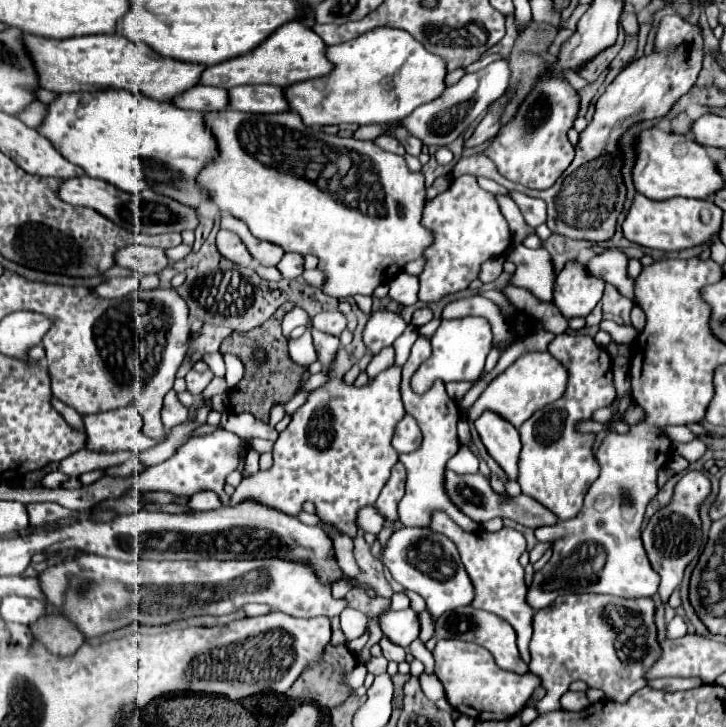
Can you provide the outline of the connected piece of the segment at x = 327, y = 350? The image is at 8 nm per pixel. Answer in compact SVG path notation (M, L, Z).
M313 328L313 342L315 342L315 348L317 348L317 358L321 360L323 368L329 366L329 364L333 364L333 360L335 360L335 356L340 347L339 338L325 336L323 332L317 332Z

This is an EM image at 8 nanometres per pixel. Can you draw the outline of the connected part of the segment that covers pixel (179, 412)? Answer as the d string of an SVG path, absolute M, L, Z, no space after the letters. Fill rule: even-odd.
M175 390L167 392L165 404L163 404L163 410L161 410L161 418L163 418L163 424L165 424L167 430L171 430L173 426L189 420L189 410L179 402Z

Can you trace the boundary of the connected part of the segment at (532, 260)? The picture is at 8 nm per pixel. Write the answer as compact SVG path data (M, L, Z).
M519 244L511 248L507 256L517 266L513 276L509 278L509 284L529 290L541 302L551 302L553 284L557 278L551 254L545 248L529 250L523 244Z

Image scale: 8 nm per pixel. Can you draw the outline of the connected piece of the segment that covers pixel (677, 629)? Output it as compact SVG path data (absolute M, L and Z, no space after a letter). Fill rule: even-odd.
M675 616L667 625L667 638L676 639L687 633L687 624L680 616Z

